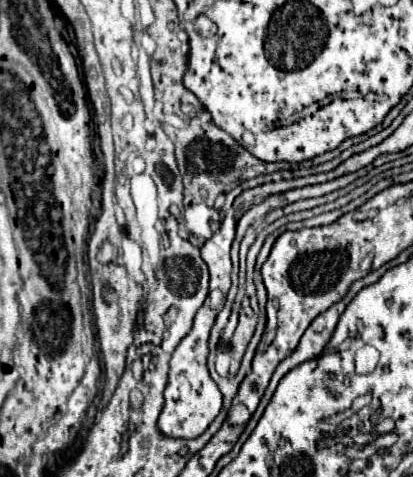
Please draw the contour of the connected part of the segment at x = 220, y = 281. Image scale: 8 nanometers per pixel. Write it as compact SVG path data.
M226 215L220 229L202 245L202 259L206 261L210 269L210 291L220 289L226 291L230 289L230 245L234 241L234 229L236 229L236 219L234 215Z

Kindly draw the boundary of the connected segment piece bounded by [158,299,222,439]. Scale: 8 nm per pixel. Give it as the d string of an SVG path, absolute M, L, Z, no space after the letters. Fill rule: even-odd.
M206 299L206 303L200 309L200 315L194 317L194 325L192 325L190 333L178 343L178 347L172 355L168 387L164 391L166 403L164 403L164 409L158 419L160 431L168 437L194 439L194 437L202 435L208 429L208 425L216 419L216 415L220 413L222 393L216 387L216 383L212 381L212 377L208 373L208 365L206 365L208 337L210 337L210 329L214 325L214 319L220 309L222 309L222 305L218 309L210 309L210 299Z

